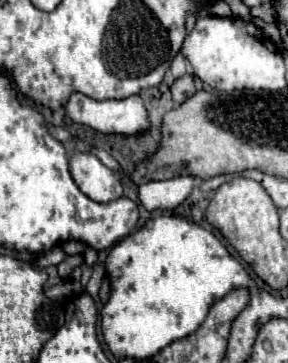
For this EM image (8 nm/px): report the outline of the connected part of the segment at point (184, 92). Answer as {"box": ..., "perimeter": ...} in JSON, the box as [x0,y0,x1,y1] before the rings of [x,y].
{"box":[170,74,196,106],"perimeter":[[[186,74],[186,76],[182,76],[182,78],[178,78],[174,84],[172,84],[172,88],[170,88],[170,92],[172,92],[172,98],[174,98],[174,102],[176,102],[176,106],[178,104],[182,104],[186,98],[190,98],[194,92],[196,92],[196,88],[194,88],[194,80],[192,80],[192,76],[190,74]]]}

